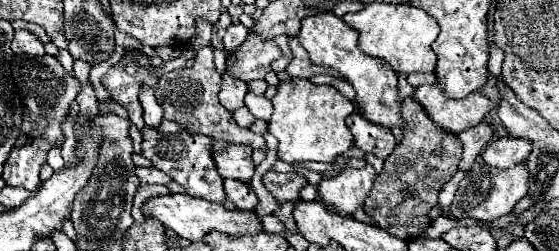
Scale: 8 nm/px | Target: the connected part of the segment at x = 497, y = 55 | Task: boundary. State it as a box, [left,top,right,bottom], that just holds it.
[488,43,504,77]

